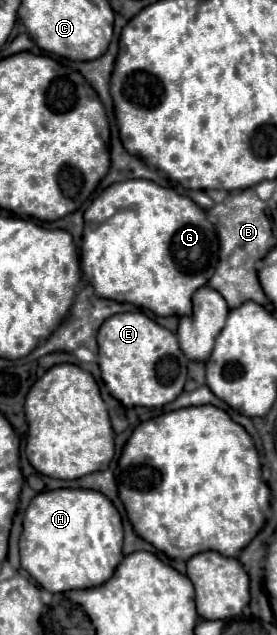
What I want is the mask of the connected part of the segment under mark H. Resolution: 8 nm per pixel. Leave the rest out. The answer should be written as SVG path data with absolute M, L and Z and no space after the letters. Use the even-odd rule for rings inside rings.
M54 489L54 491L42 491L38 493L26 513L24 513L24 551L20 543L20 555L24 553L22 567L34 577L46 591L60 593L66 589L84 589L100 585L102 581L108 581L120 563L122 555L122 519L118 509L112 505L112 501L94 489Z

